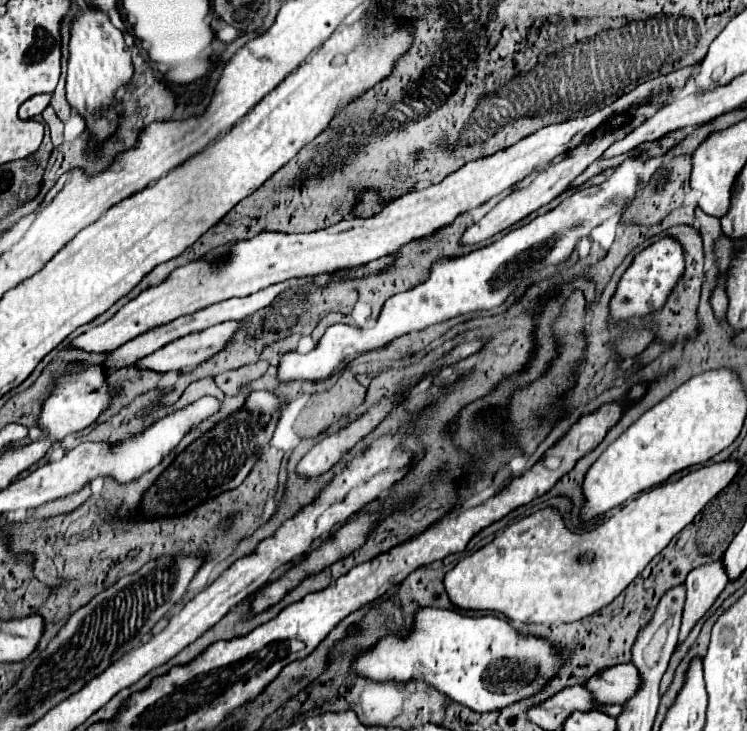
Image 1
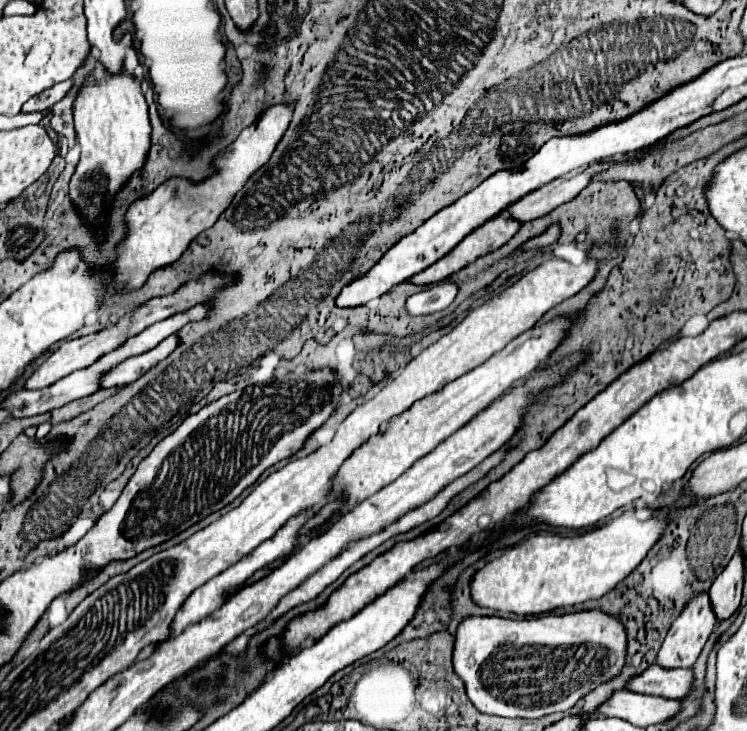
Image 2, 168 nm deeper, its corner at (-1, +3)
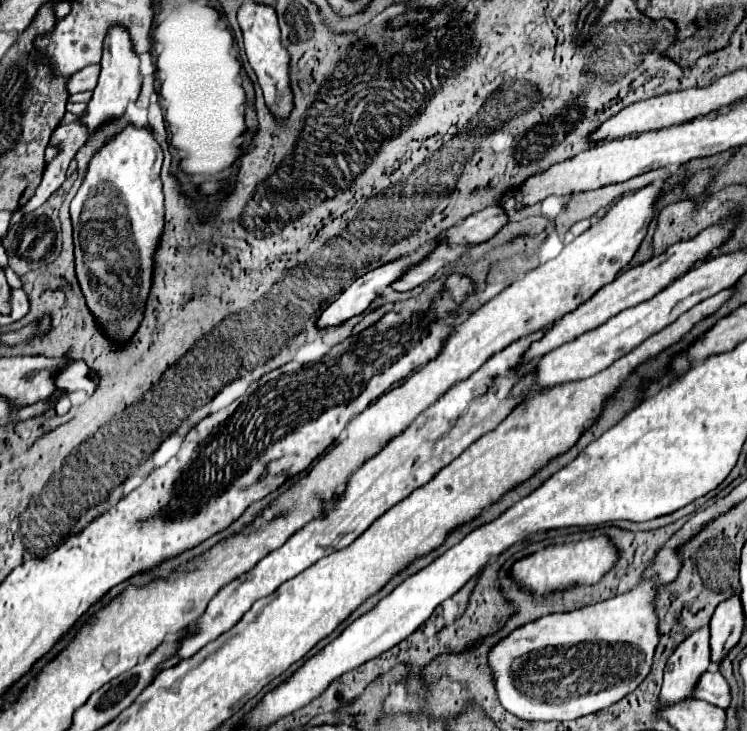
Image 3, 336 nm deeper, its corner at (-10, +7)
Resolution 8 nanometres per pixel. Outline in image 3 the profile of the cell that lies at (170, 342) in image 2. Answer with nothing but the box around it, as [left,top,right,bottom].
[56,361,98,395]

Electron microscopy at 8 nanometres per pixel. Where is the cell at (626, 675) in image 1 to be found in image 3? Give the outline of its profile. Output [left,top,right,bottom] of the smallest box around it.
[692,671,730,709]

